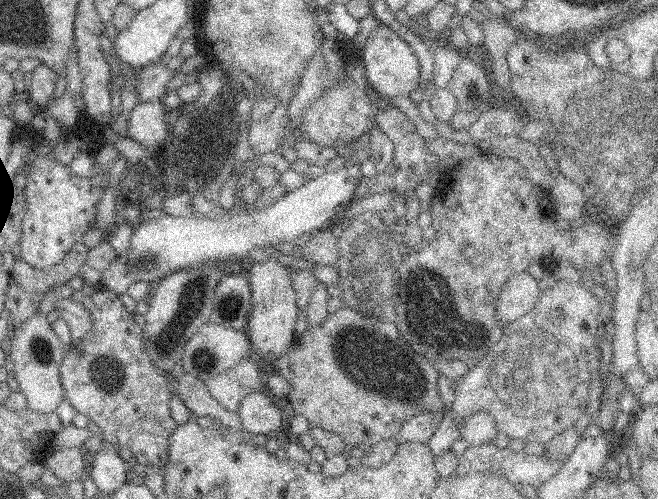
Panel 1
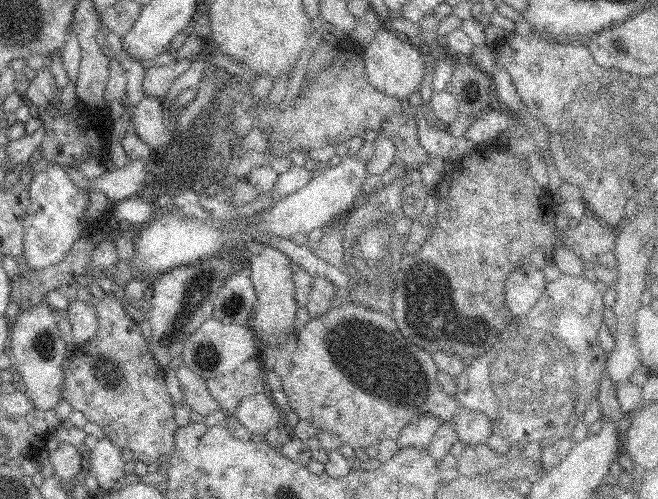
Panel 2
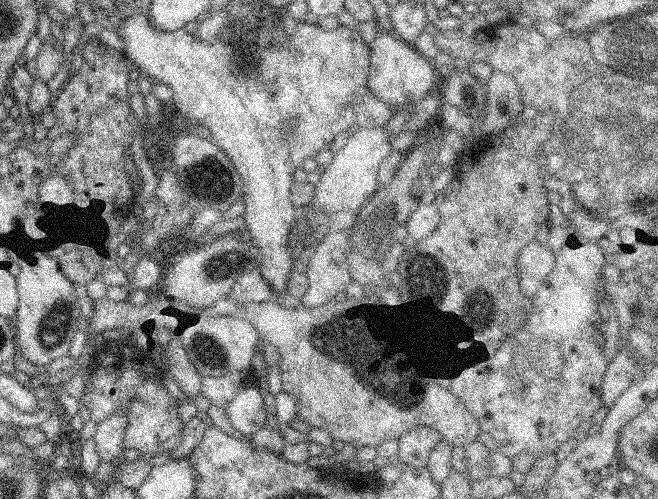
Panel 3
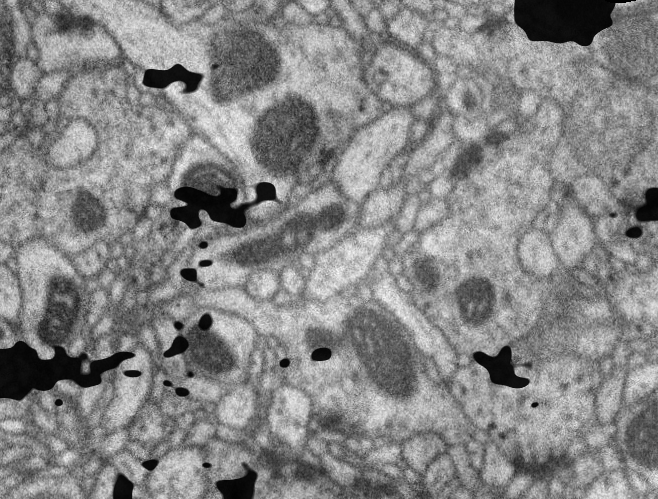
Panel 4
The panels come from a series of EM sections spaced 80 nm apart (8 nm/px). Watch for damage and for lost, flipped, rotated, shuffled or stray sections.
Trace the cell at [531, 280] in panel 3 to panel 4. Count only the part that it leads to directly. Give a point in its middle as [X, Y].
[536, 256]

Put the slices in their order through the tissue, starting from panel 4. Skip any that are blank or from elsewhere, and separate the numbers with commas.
4, 3, 2, 1

